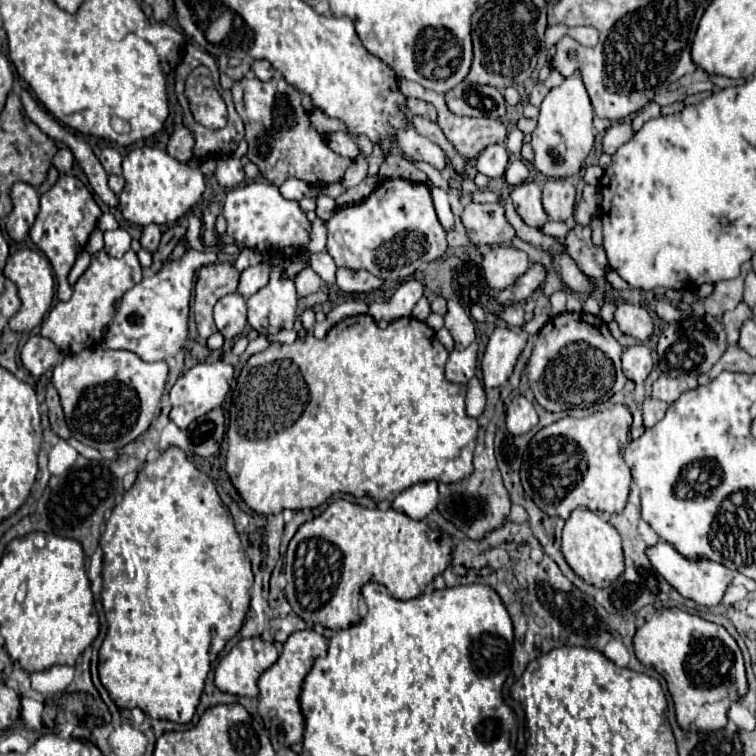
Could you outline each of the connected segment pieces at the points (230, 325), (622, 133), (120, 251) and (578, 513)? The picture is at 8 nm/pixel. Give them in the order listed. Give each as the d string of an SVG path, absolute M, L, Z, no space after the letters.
M230 293L214 307L214 323L224 339L236 339L246 327L246 301L244 297Z
M630 119L612 123L612 125L606 129L606 135L604 135L604 141L602 141L604 153L612 155L612 153L614 153L620 145L624 145L632 135L634 135L634 133L632 133L632 129L630 129Z
M120 227L116 231L106 231L104 233L104 251L110 255L110 257L122 257L128 249L130 249L130 235Z
M584 507L574 509L572 515L566 519L562 531L562 553L572 571L580 579L598 589L610 587L624 573L624 553L622 553L620 533L610 523L606 523L596 513Z

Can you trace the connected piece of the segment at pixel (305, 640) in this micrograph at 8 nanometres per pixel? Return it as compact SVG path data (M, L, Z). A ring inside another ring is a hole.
M304 629L304 631L296 631L292 633L286 643L284 649L278 657L278 661L266 669L260 679L258 679L258 687L260 687L260 699L258 699L258 713L264 721L264 727L268 729L270 735L274 735L278 741L282 741L284 745L292 745L302 741L302 733L304 733L304 717L300 713L300 705L298 705L298 693L302 687L304 677L308 675L308 671L312 669L316 657L326 655L328 649L328 641L324 635L316 633L314 629Z

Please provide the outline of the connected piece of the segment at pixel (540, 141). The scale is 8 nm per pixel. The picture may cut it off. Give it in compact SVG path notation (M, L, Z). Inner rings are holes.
M580 75L564 79L560 87L554 87L540 105L538 125L532 131L532 151L534 151L534 169L550 179L568 179L576 177L582 161L594 145L594 109L588 99L588 93L582 85Z

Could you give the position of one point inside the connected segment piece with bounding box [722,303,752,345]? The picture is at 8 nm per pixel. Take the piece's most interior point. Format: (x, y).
(732, 320)

